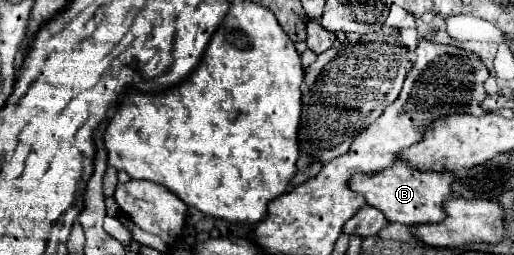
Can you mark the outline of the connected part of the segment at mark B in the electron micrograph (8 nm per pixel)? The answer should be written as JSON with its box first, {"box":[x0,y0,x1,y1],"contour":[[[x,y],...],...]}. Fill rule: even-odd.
{"box":[348,163,456,225],"contour":[[[394,163],[382,171],[368,175],[354,175],[348,179],[348,187],[360,193],[368,205],[380,209],[390,223],[402,225],[422,225],[422,223],[440,223],[444,215],[444,201],[450,195],[450,183],[456,177],[452,173],[420,173],[406,163]]]}

